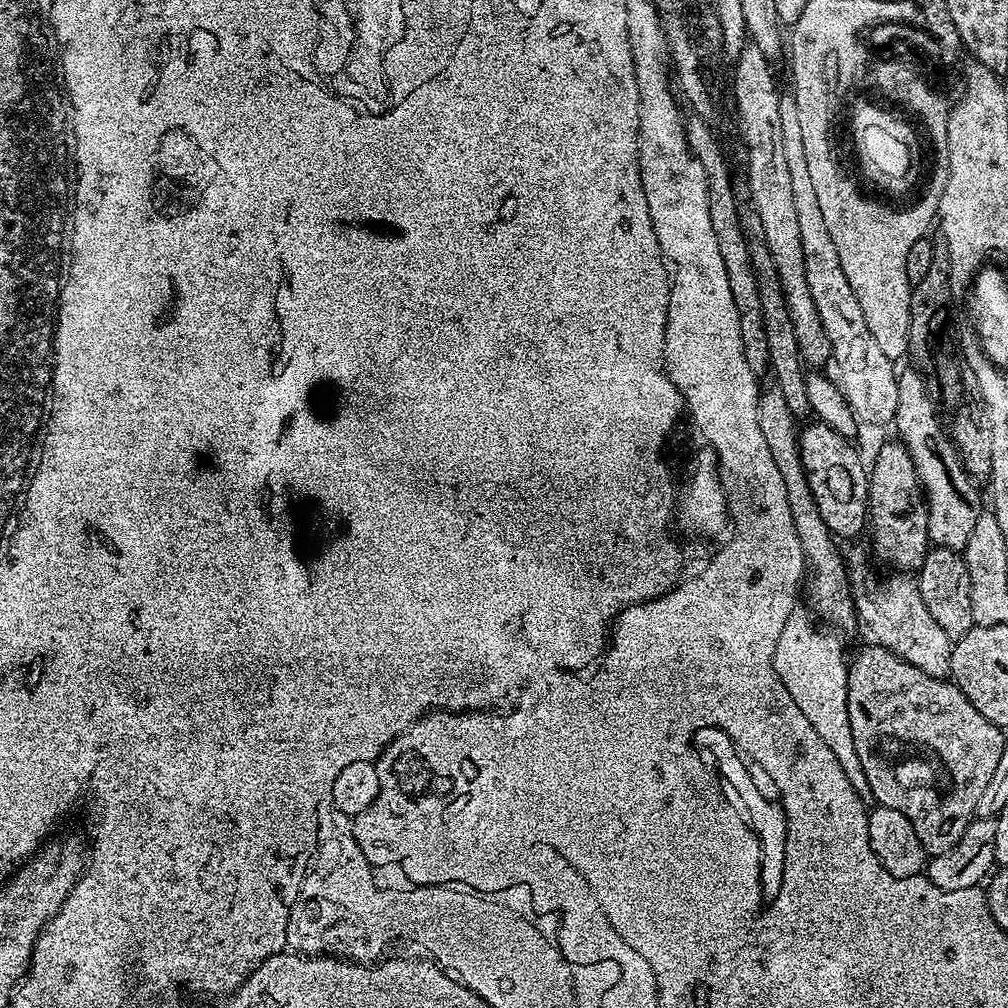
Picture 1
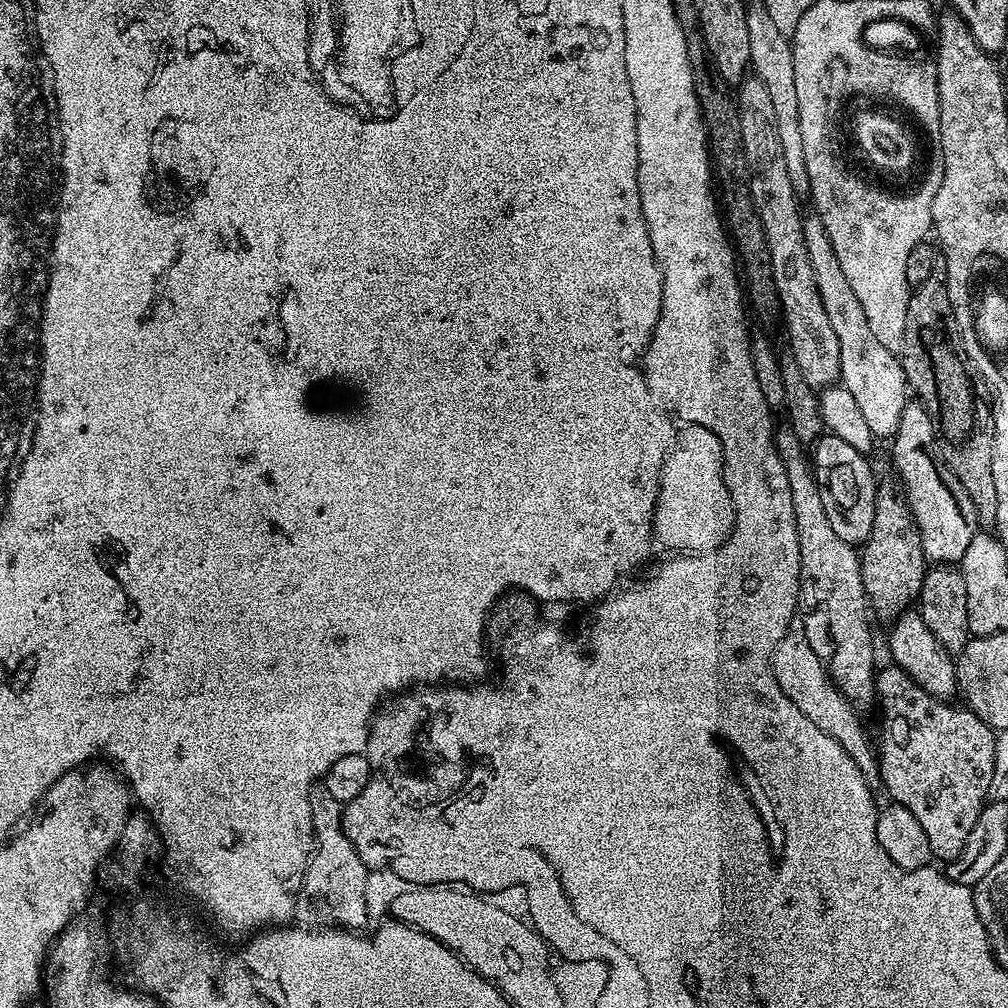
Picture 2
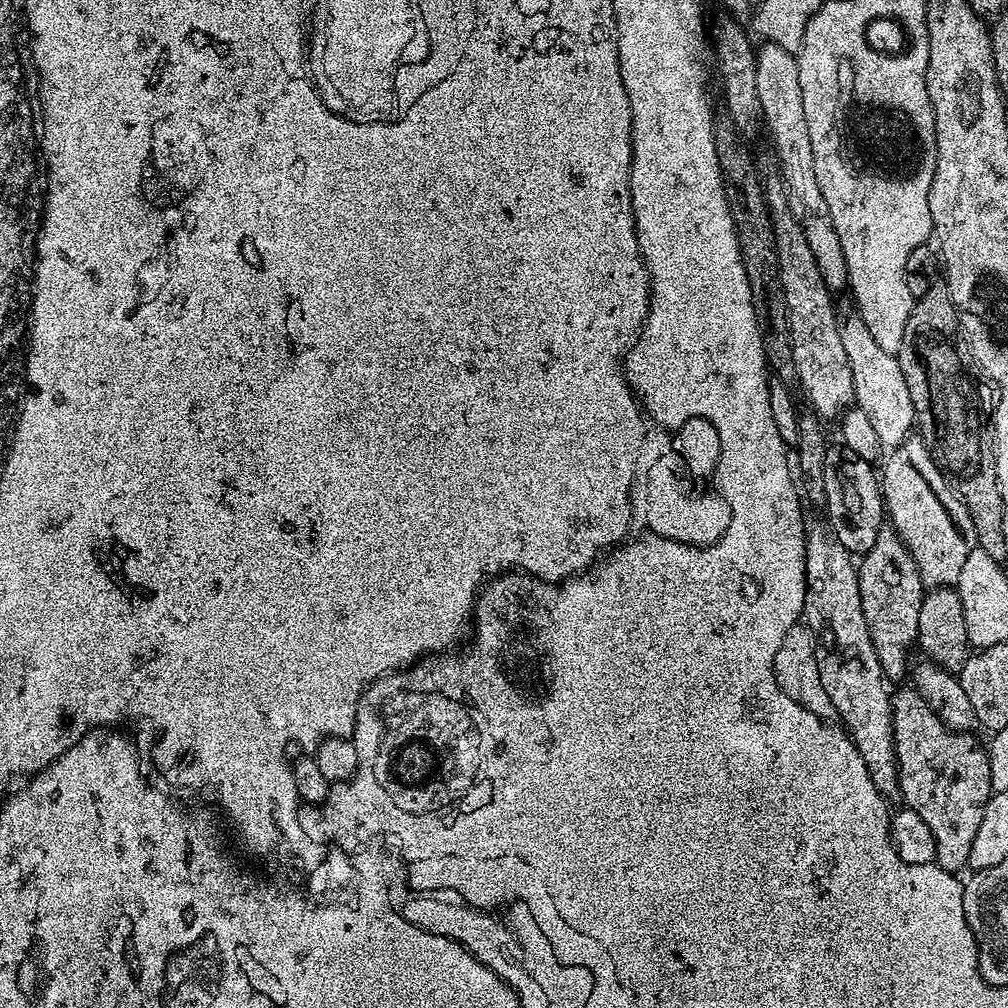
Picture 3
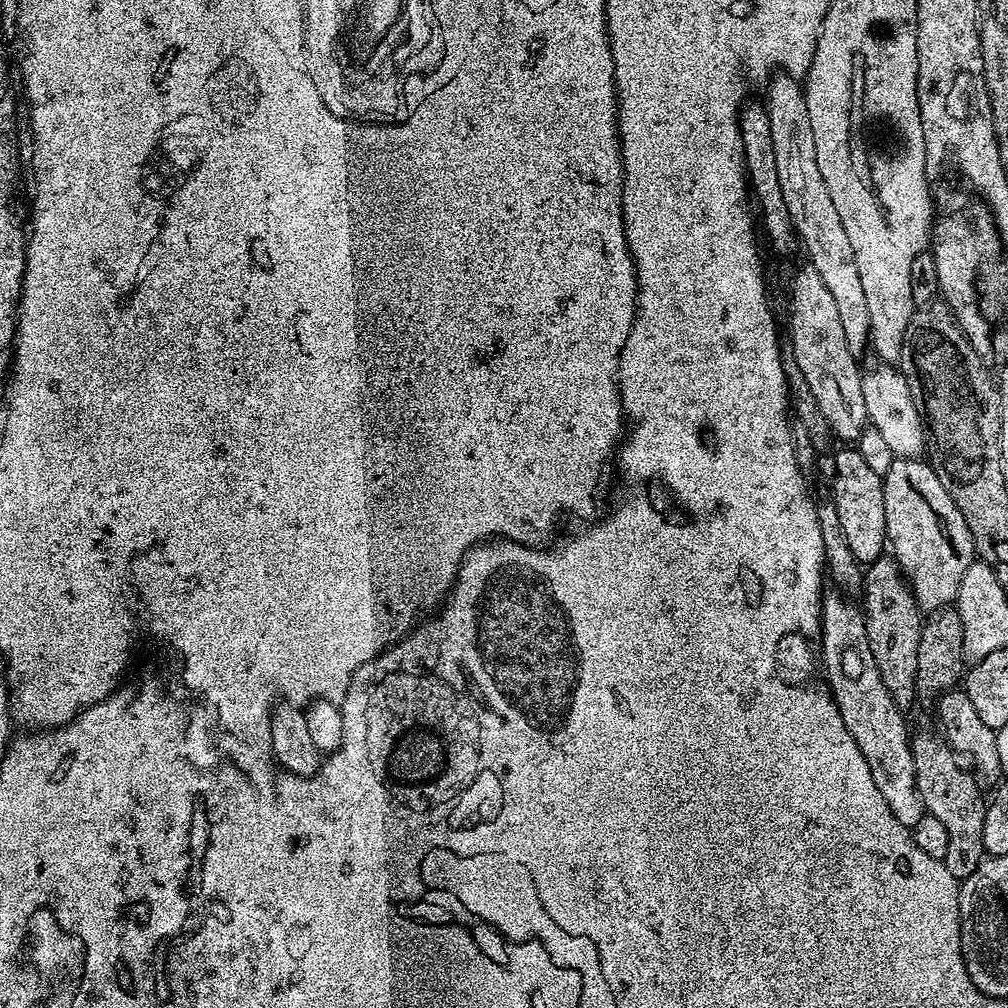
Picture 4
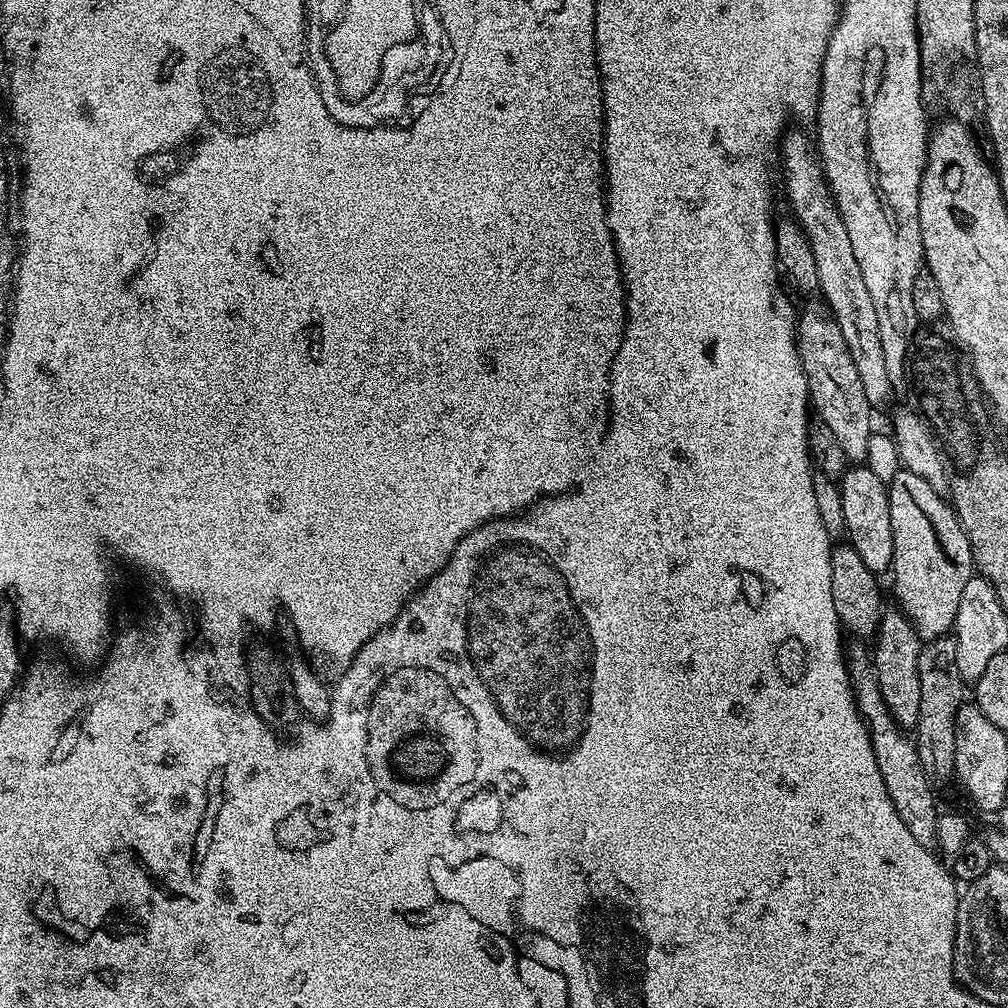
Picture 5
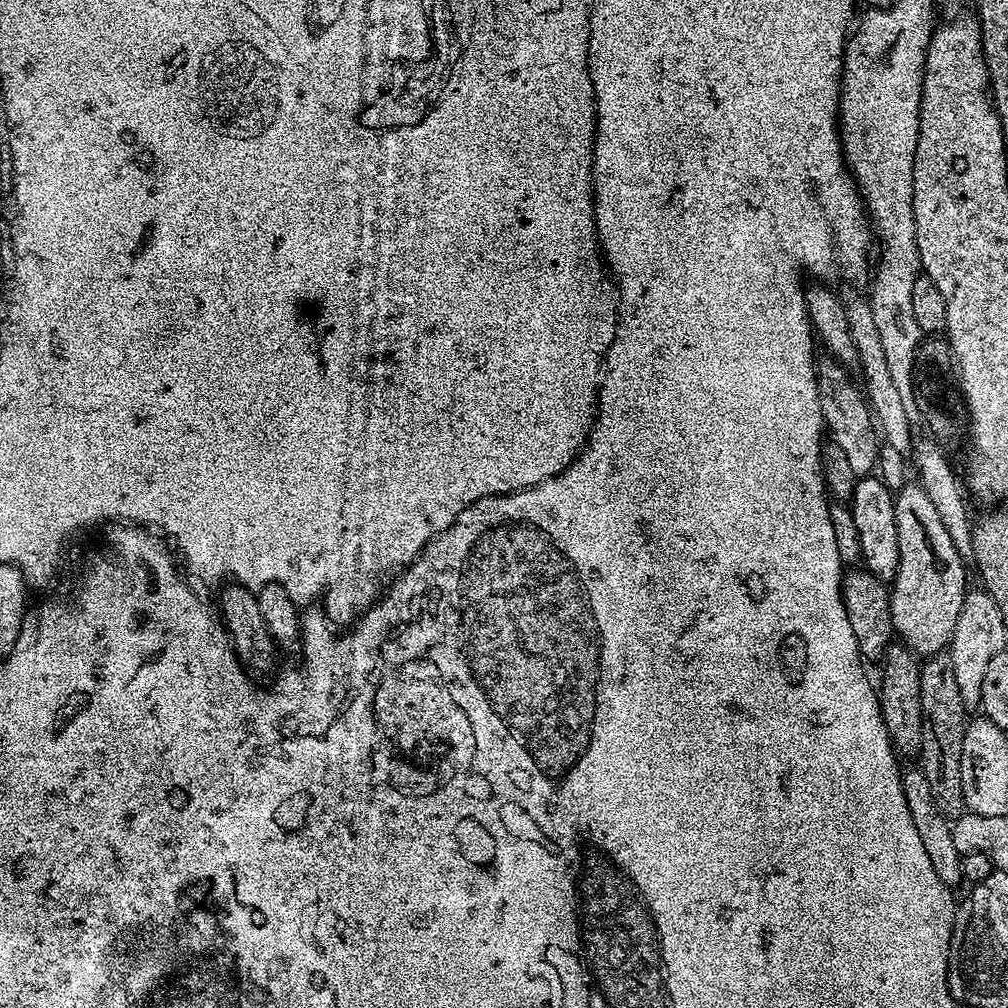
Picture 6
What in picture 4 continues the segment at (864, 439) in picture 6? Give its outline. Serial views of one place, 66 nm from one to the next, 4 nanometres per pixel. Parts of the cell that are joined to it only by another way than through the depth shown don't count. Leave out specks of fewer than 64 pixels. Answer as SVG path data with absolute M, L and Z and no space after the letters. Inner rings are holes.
M801 264L792 276L792 301L788 304L788 328L792 331L790 359L798 362L798 370L802 370L802 378L806 378L806 386L810 386L810 394L814 394L818 402L818 410L822 410L826 422L830 422L833 437L837 441L844 440L840 442L856 442L869 427L866 398L862 398L862 368L856 365L858 358L846 342L837 306L826 282L822 282L822 274L818 274L812 264Z

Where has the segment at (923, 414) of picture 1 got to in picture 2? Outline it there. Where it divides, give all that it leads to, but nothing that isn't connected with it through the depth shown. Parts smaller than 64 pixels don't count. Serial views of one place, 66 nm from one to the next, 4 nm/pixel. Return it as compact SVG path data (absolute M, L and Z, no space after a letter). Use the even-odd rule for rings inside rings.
M910 402L902 412L902 422L895 436L891 437L892 464L900 475L902 495L916 520L922 538L925 561L936 566L952 566L966 554L966 546L976 536L978 521L974 502L966 494L962 482L948 469L941 466L928 451L937 447L938 437L932 419L923 404Z

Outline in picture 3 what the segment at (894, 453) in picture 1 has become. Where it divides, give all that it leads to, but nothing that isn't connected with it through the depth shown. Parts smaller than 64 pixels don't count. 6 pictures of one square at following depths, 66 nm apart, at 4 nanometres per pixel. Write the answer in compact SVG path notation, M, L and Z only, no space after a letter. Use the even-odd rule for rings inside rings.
M891 526L881 528L880 533L878 534L878 539L874 542L874 546L870 546L870 550L859 557L856 573L858 574L858 594L862 594L862 614L866 614L866 626L870 630L870 638L874 642L874 650L878 654L878 662L882 666L884 675L892 682L902 679L903 676L905 679L910 672L910 659L908 660L908 655L911 654L912 648L914 652L914 645L917 643L916 635L918 634L918 614L922 610L922 602L926 595L926 589L922 582L922 578L918 574L918 566L910 554L910 550L902 542L902 538L898 535L895 528Z

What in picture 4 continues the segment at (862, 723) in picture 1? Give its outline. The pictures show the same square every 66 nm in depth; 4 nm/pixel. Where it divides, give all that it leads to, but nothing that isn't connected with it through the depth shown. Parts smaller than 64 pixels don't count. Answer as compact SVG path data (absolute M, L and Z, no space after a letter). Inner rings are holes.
M920 732L917 736L915 733L911 737L916 789L924 803L925 813L938 818L938 822L946 826L948 849L943 862L946 870L950 870L956 880L963 882L974 874L974 870L978 870L980 861L986 856L982 842L982 826L986 822L988 809L986 792L984 796L980 789L981 781L965 767L961 757L941 737L940 740L932 732Z

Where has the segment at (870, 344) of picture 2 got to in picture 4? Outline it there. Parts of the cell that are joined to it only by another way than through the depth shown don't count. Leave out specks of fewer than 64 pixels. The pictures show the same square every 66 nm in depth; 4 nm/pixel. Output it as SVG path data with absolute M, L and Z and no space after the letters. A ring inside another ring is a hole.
M883 362L876 364L863 373L862 398L866 398L868 423L882 434L883 440L890 446L893 457L916 458L926 448L926 429L924 417L920 414L920 405L912 397L908 380L899 367Z

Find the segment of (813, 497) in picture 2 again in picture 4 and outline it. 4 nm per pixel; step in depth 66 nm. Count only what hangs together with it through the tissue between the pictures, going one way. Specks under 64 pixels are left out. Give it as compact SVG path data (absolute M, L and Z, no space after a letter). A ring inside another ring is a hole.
M833 591L823 597L818 633L818 652L824 655L827 691L842 714L846 730L850 730L854 742L858 742L858 750L862 750L862 758L866 758L866 766L870 766L870 778L874 778L878 794L886 798L890 814L894 814L904 828L915 829L926 813L916 789L914 754L905 713L894 702L890 690L886 690L882 674L878 674L878 662L874 662L874 654L870 651L870 638L866 638L863 611L857 605L855 608L847 595Z

